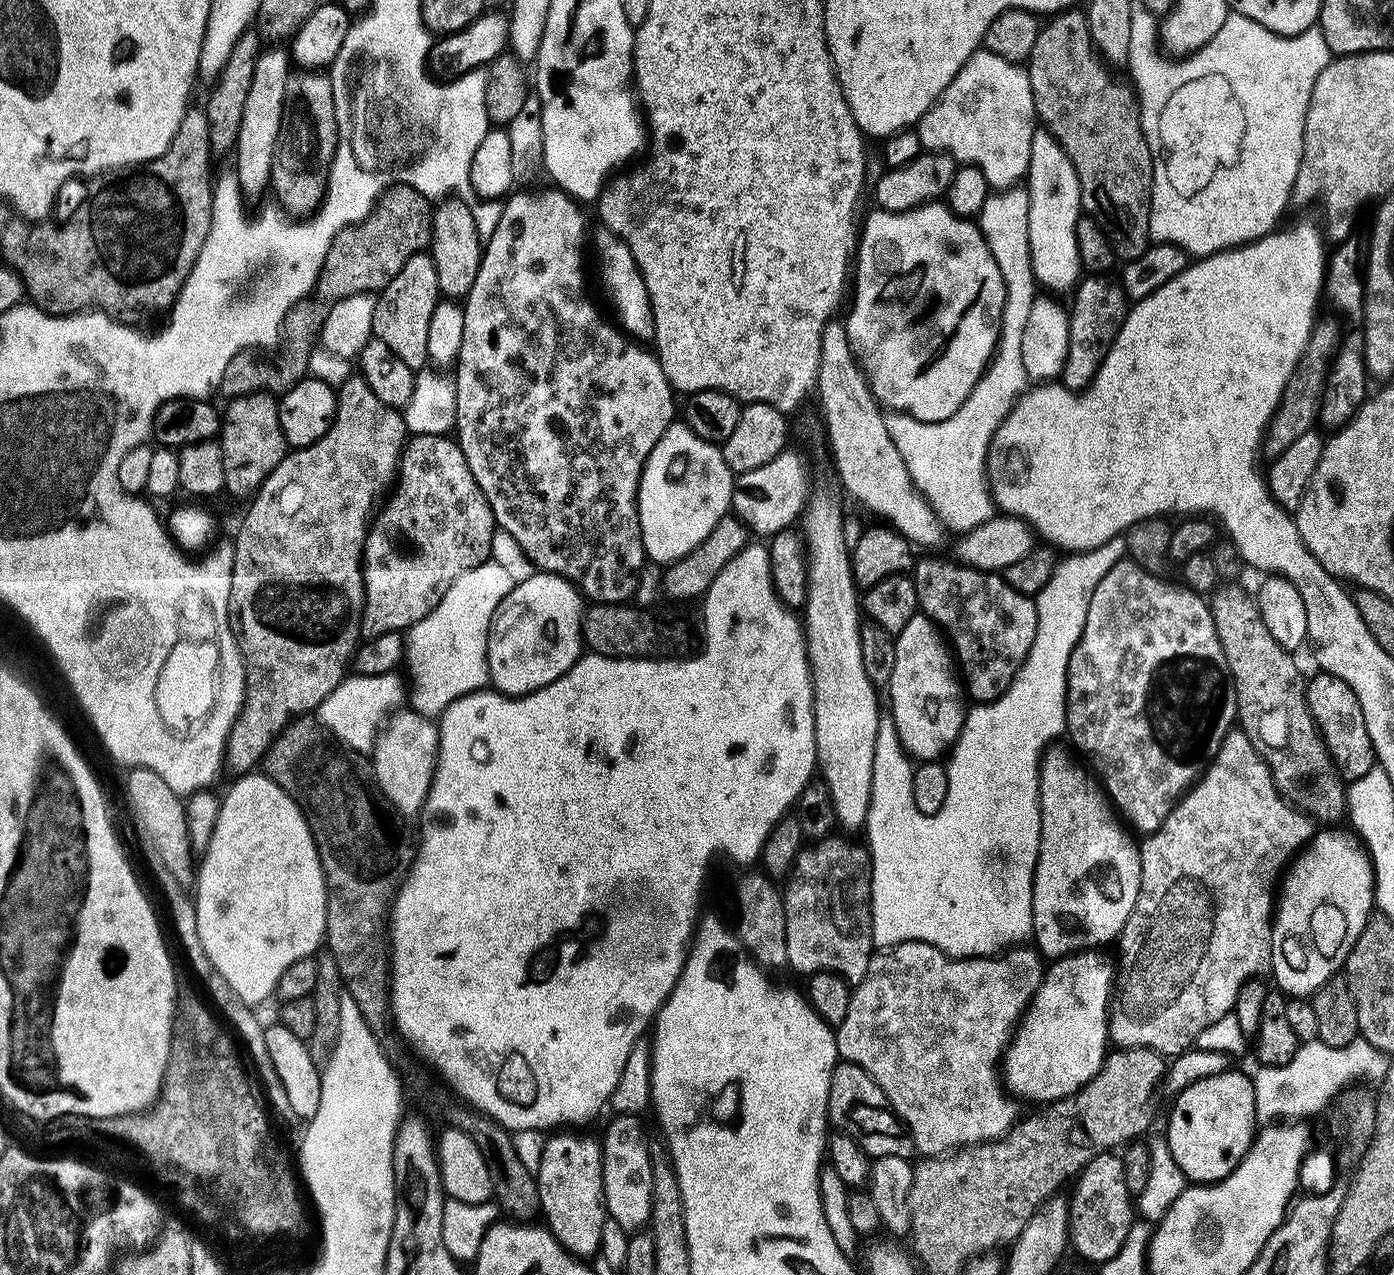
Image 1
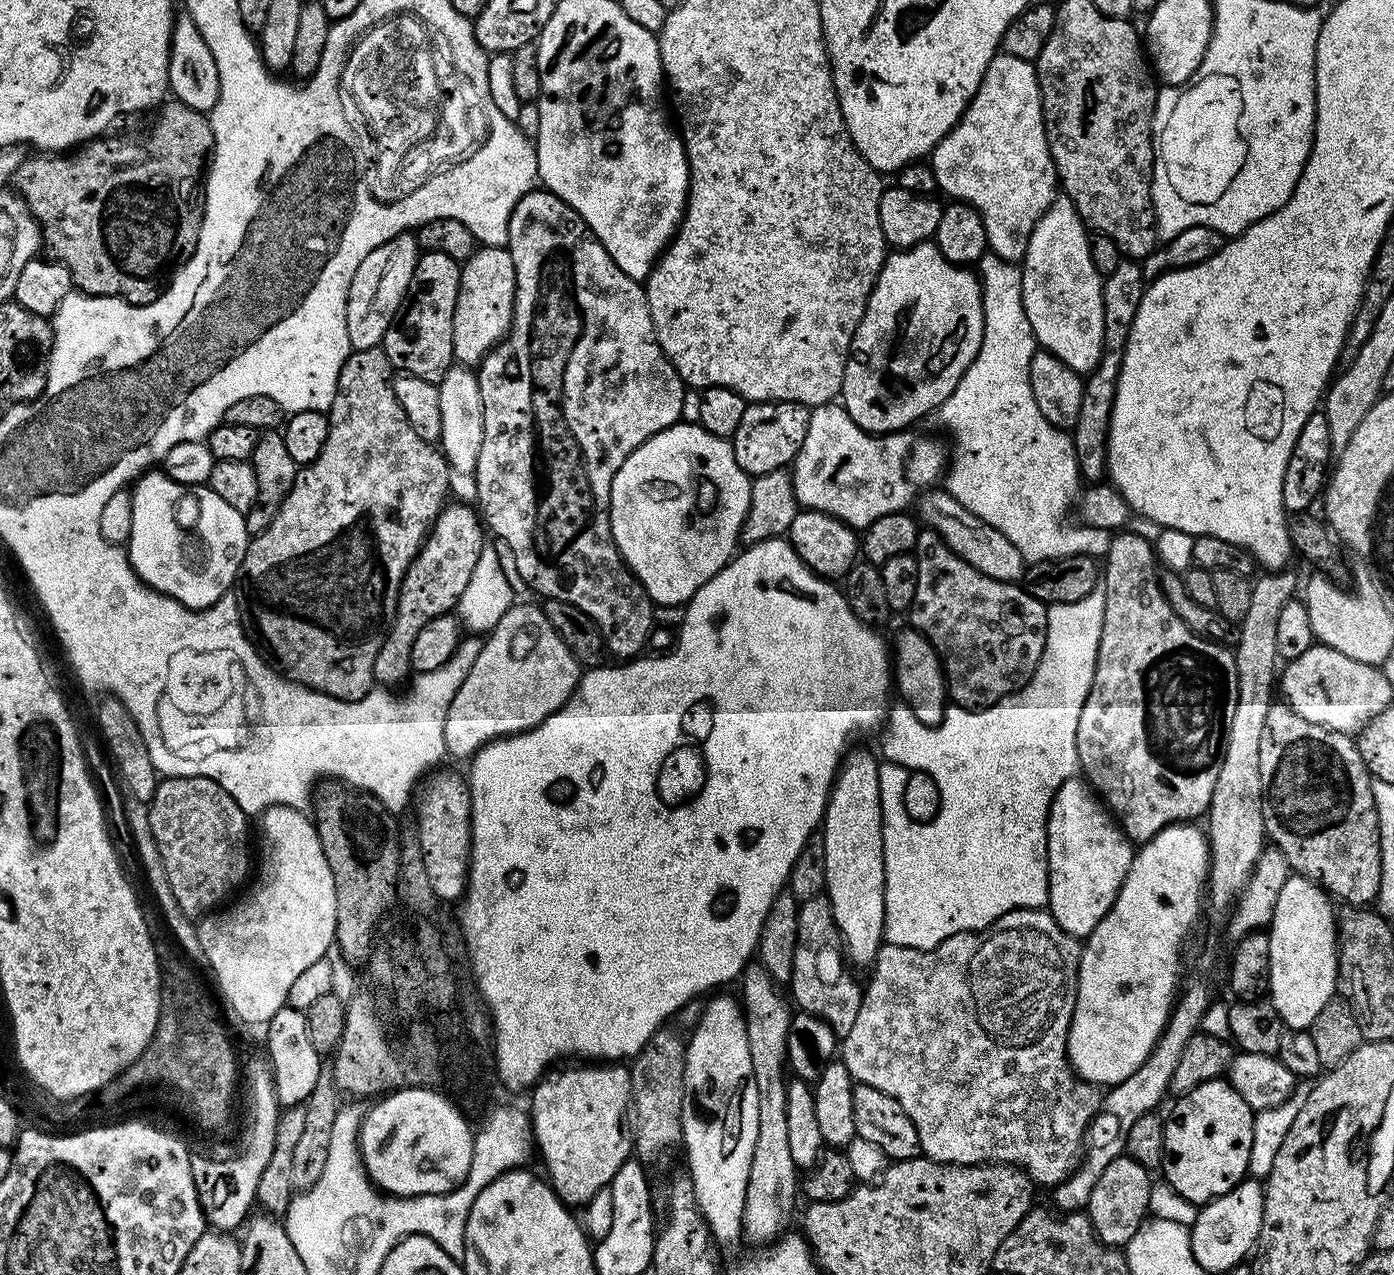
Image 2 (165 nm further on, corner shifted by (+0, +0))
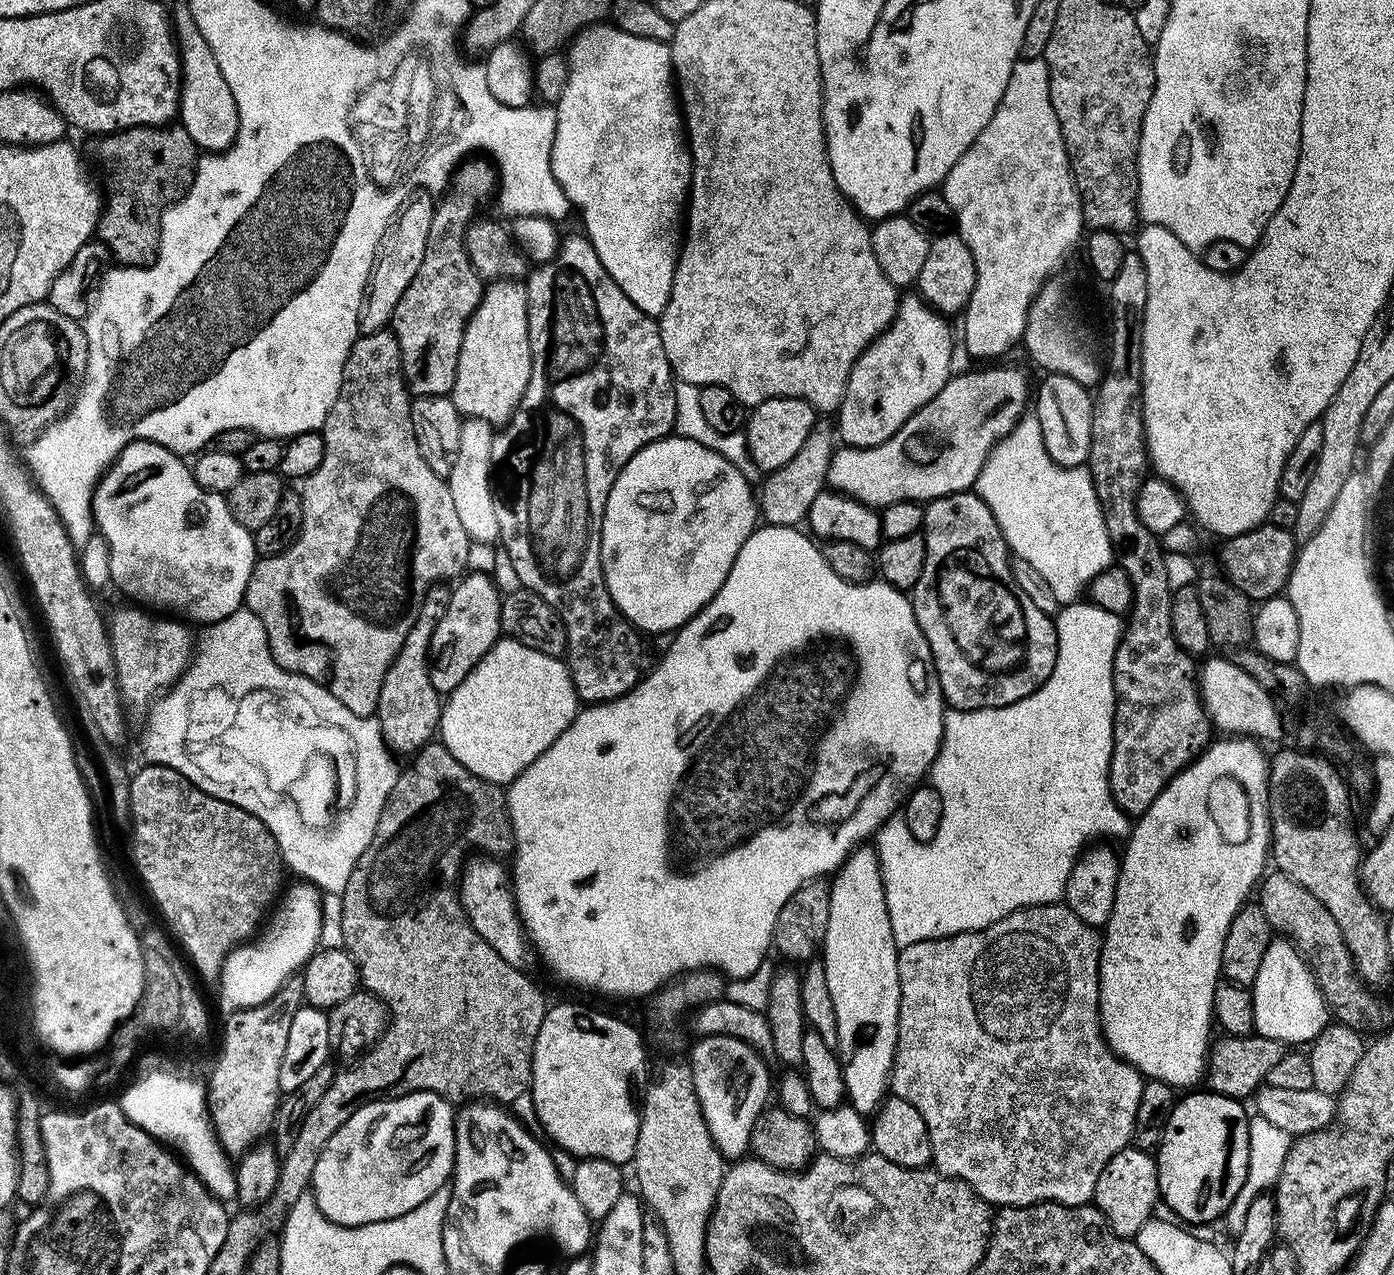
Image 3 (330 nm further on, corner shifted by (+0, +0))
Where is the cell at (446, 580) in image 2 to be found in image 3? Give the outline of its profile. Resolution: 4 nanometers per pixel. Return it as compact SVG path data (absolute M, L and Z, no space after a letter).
M444 586L428 591L414 626L410 626L410 634L406 634L406 642L402 642L402 650L398 650L390 670L386 670L386 678L382 678L382 694L378 694L375 719L380 721L384 743L393 753L419 752L437 735L440 727L442 693L434 690L434 682L430 682L428 647L432 644L438 622L442 622L442 614L446 614L451 597L451 591Z

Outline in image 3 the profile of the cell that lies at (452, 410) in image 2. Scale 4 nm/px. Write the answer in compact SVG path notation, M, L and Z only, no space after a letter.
M472 417L465 419L454 466L451 468L451 474L446 477L454 506L457 507L458 518L461 519L469 539L475 543L492 544L500 536L498 516L494 509L495 491L491 482L495 433L493 425L485 420Z

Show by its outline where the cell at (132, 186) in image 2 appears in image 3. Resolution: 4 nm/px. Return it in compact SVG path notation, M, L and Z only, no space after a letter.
M165 126L162 128L128 128L124 132L114 132L103 137L104 140L100 144L100 156L106 163L112 164L112 177L108 180L108 192L106 188L106 199L102 204L100 213L100 223L98 225L99 243L108 247L111 259L117 265L127 266L130 268L142 268L152 263L156 259L156 253L160 250L160 219L165 208L169 204L180 199L185 191L186 185L196 174L196 161L198 159L198 149L194 138L190 138L190 134L186 134L186 130L179 126Z

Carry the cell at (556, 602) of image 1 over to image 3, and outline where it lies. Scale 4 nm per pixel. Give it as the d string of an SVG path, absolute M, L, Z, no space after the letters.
M501 638L497 640L494 647L485 654L482 662L478 662L478 666L474 666L472 673L468 675L454 691L447 693L446 703L440 710L438 736L446 746L448 753L454 758L458 758L458 762L462 762L462 766L466 766L466 770L470 770L475 776L491 784L507 786L518 778L518 774L522 774L522 770L526 770L526 766L530 766L530 762L537 760L537 758L566 731L570 726L570 722L574 722L574 718L581 704L582 701L576 697L576 687L572 681L572 675L570 674L568 665L561 657L542 654L542 650L530 650L530 646L522 646L522 642L518 642L517 640Z

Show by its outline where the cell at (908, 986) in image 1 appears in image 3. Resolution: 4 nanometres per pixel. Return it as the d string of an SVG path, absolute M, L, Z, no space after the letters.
M1067 903L1039 904L1033 908L1020 908L1014 914L994 922L977 932L959 932L953 936L943 936L941 940L923 940L914 942L910 946L899 949L898 958L898 982L900 983L900 1009L898 1010L898 1042L896 1043L896 1057L892 1063L892 1079L890 1081L891 1095L898 1098L906 1098L922 1118L926 1118L926 1130L930 1130L930 1146L932 1147L932 1164L935 1171L949 1176L952 1180L966 1182L988 1204L993 1206L1007 1206L1010 1208L1022 1208L1025 1204L1086 1204L1095 1197L1098 1186L1098 1174L1106 1170L1106 1162L1114 1158L1114 1154L1121 1152L1123 1148L1133 1143L1133 1132L1136 1131L1136 1115L1139 1102L1142 1098L1145 1086L1145 1077L1140 1075L1134 1066L1124 1063L1119 1056L1115 1056L1112 1047L1104 1041L1104 1033L1100 1031L1100 945L1102 936L1097 929L1090 927L1078 914L1071 912Z

